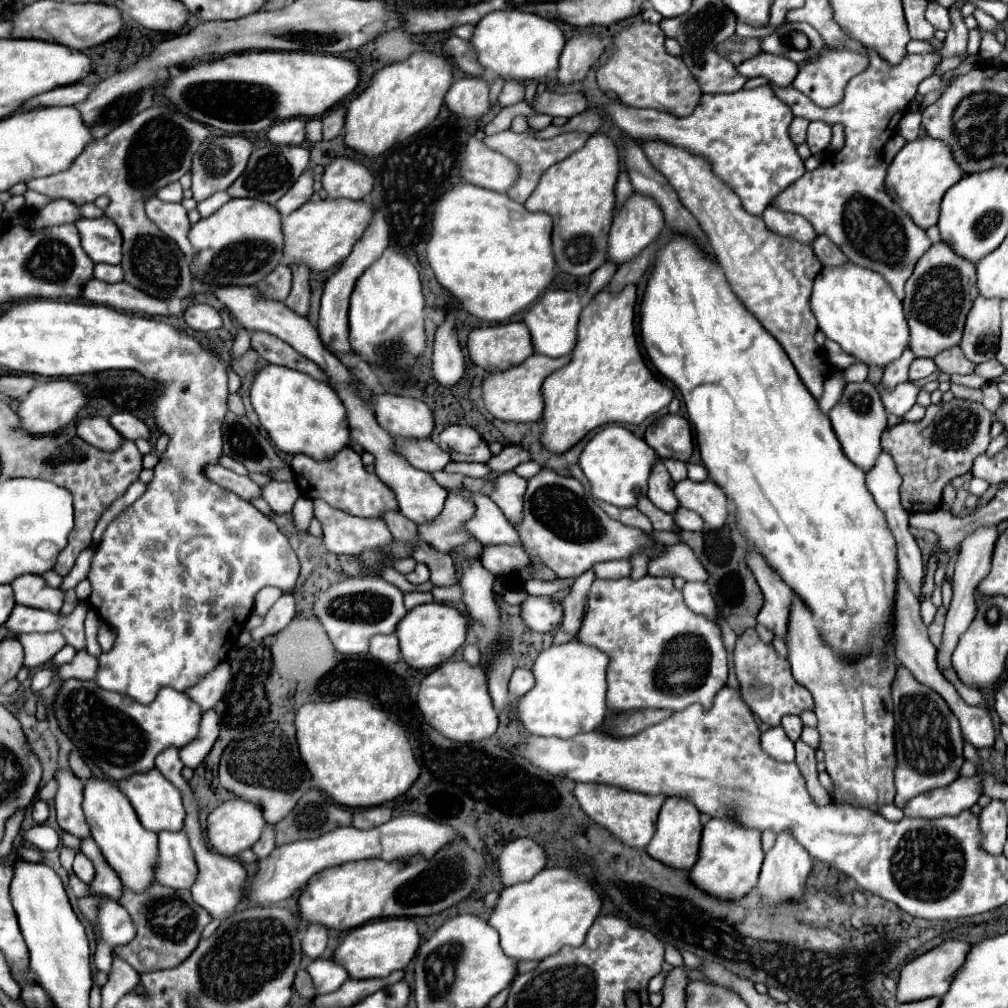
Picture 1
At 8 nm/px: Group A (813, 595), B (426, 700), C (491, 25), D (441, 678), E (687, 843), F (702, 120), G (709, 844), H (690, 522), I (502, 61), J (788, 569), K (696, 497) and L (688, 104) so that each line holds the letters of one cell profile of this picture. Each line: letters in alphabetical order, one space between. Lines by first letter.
A J
B D
C I
E
F
G
H
K
L

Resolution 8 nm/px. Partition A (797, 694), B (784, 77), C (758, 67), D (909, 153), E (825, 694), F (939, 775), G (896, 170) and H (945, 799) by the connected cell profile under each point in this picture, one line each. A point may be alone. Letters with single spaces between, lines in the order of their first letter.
A
B C
D G
E
F
H

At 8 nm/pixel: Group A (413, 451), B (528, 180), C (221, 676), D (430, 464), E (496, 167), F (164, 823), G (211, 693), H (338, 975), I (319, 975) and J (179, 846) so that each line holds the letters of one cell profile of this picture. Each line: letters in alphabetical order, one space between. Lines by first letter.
A D
B
C G
E
F
H I
J

